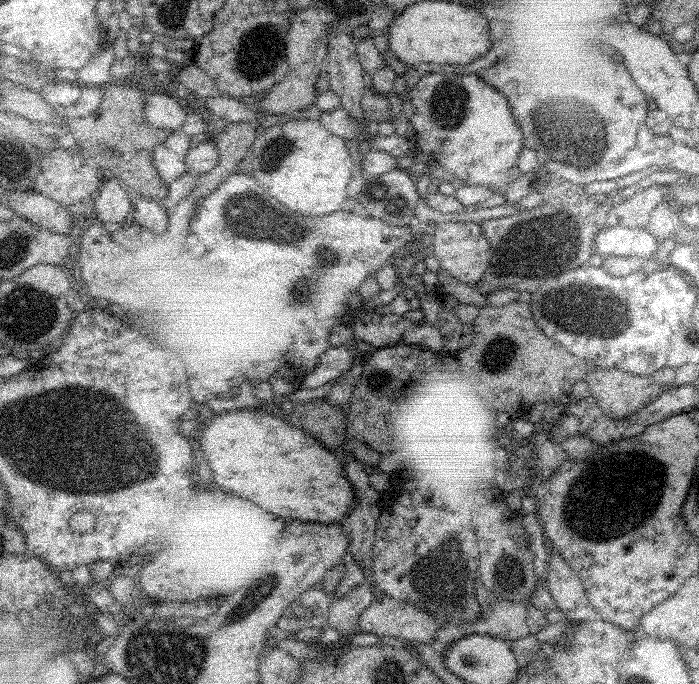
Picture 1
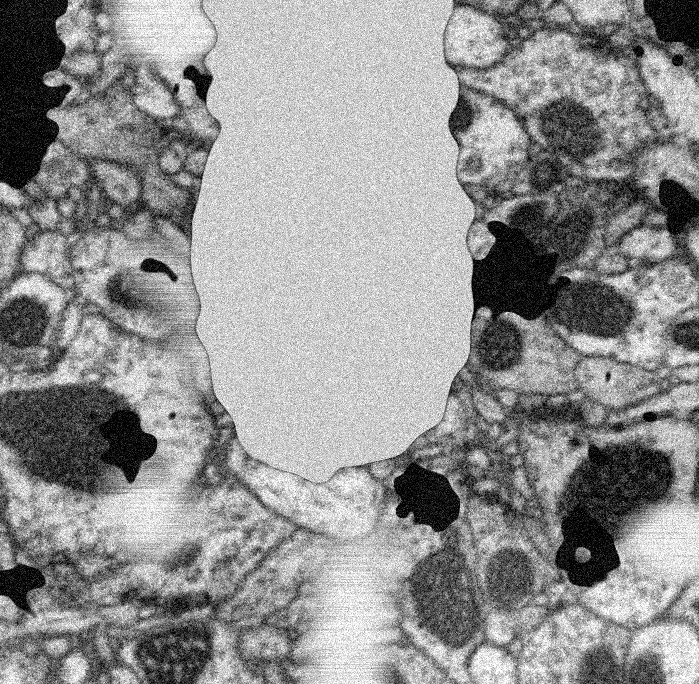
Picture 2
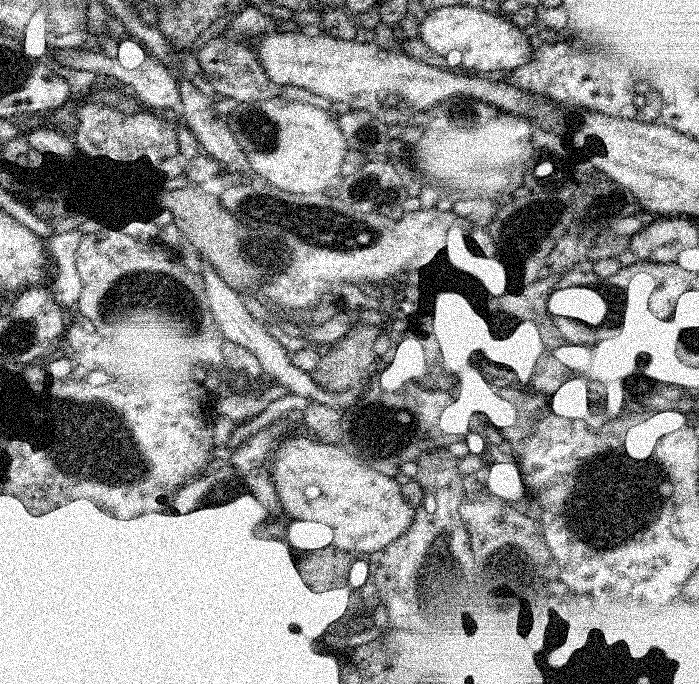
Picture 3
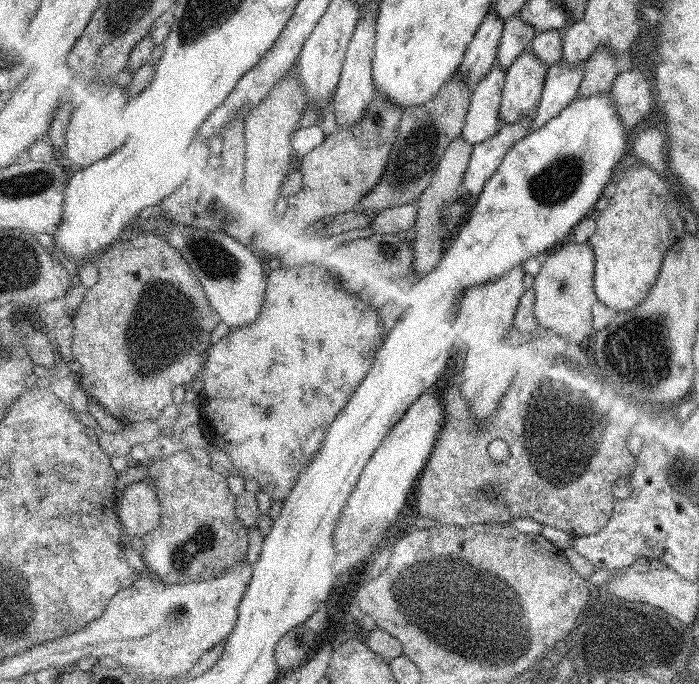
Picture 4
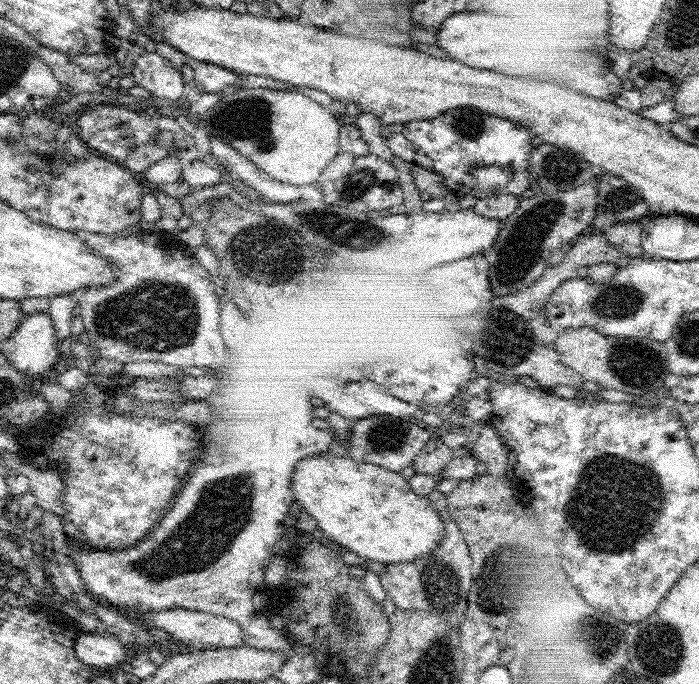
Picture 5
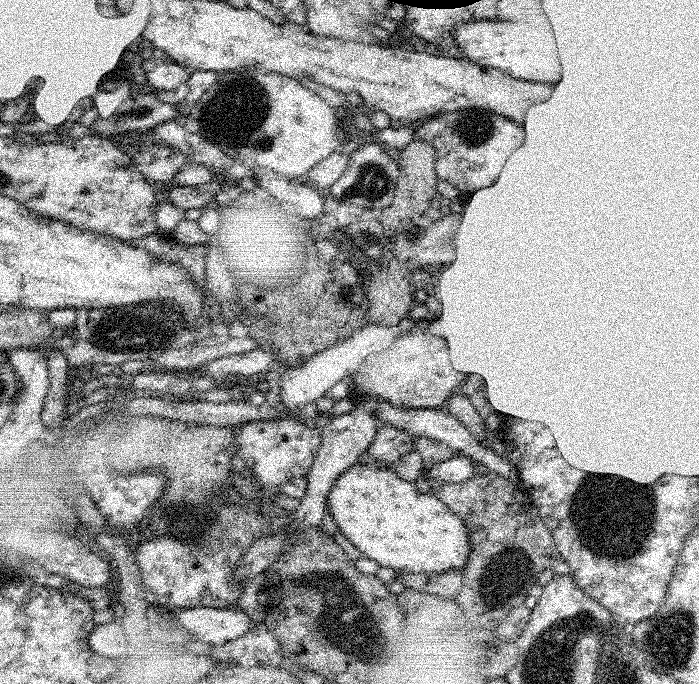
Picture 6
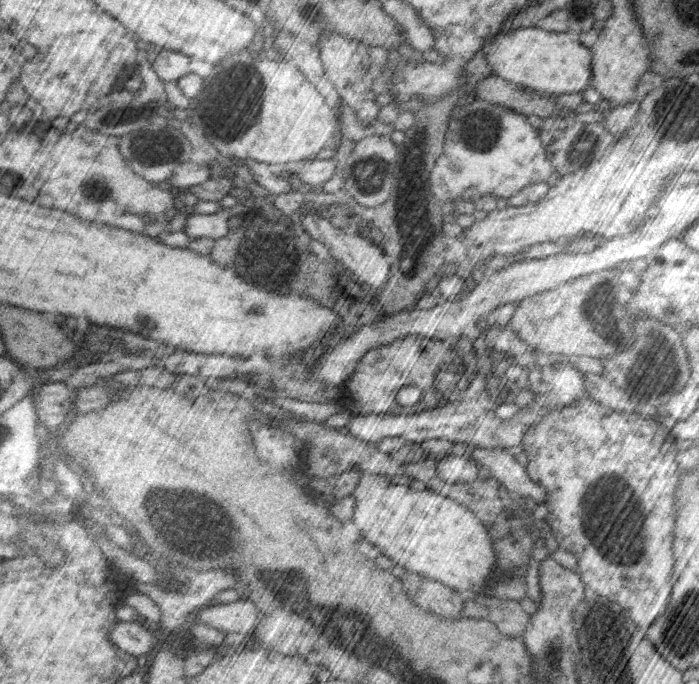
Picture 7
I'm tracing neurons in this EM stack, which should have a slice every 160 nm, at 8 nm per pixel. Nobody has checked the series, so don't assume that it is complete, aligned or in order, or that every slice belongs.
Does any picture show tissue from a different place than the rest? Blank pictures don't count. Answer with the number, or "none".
4

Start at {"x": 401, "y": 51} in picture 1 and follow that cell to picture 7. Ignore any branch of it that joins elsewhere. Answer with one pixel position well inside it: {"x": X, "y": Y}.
{"x": 555, "y": 63}

